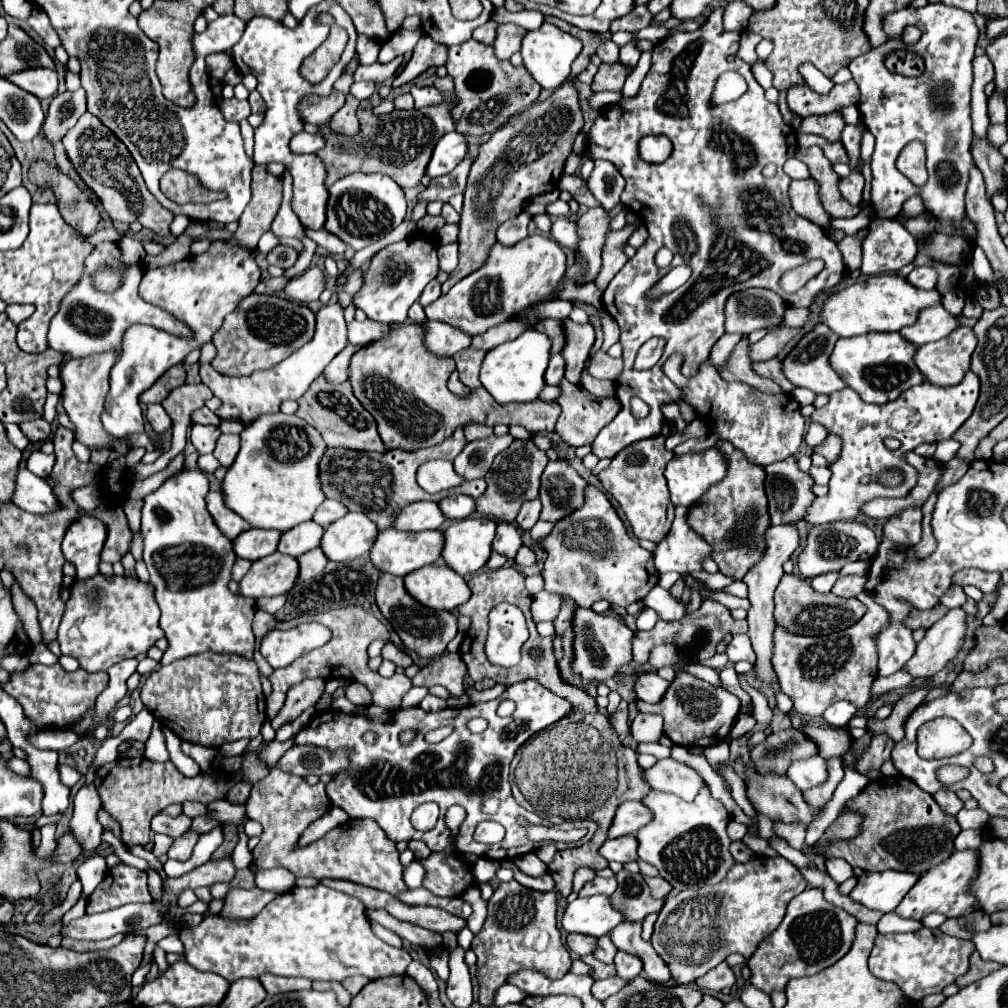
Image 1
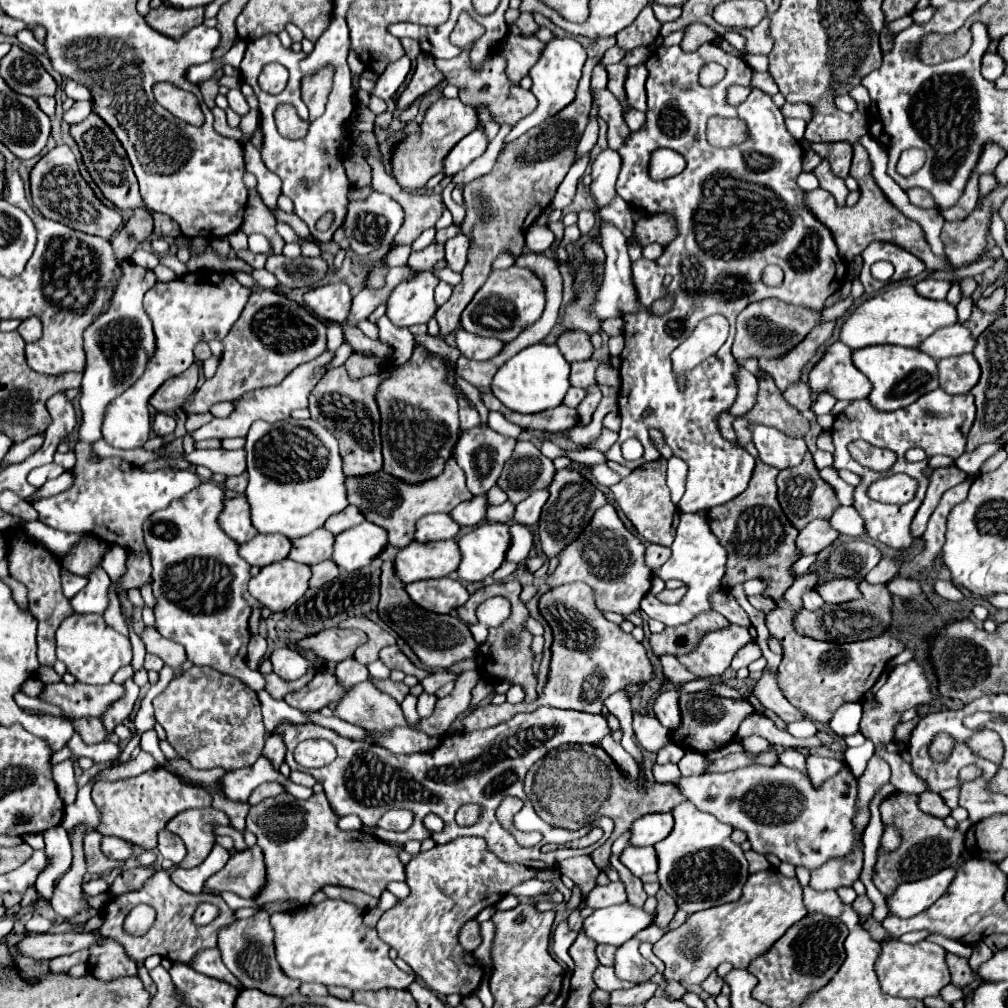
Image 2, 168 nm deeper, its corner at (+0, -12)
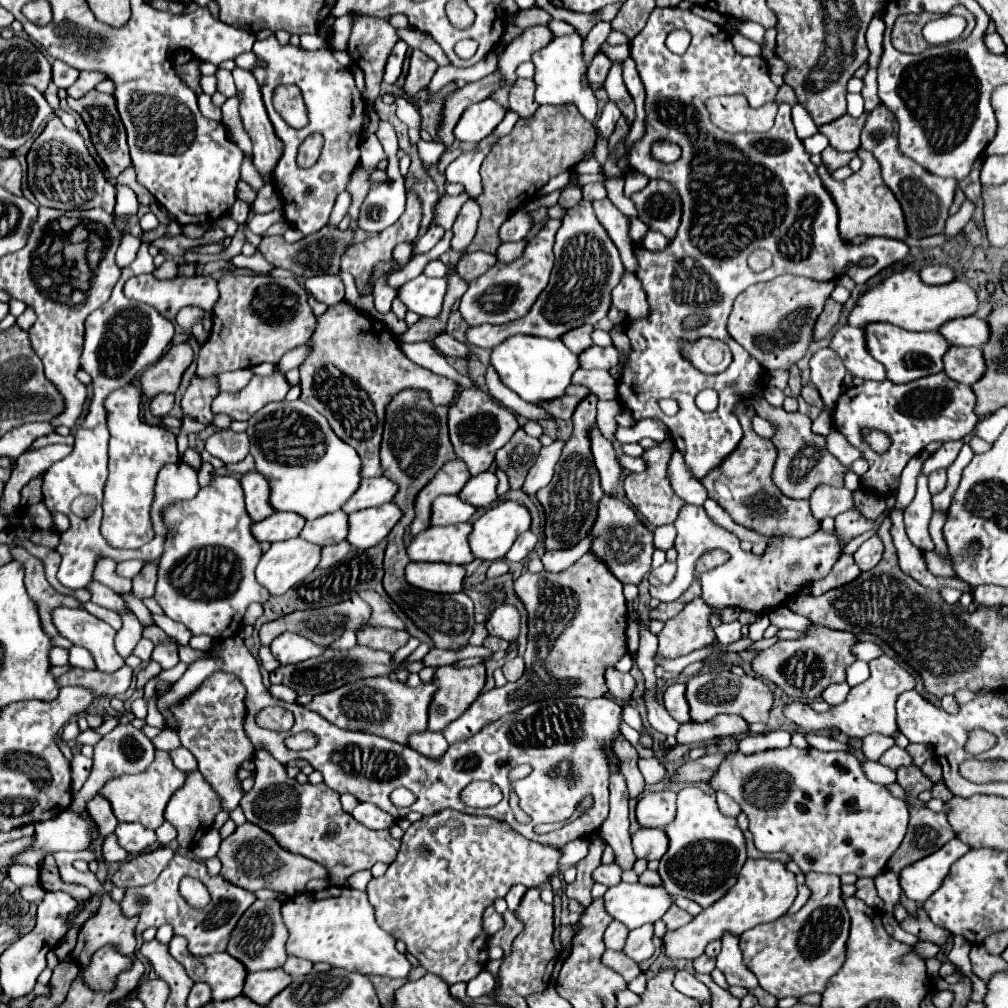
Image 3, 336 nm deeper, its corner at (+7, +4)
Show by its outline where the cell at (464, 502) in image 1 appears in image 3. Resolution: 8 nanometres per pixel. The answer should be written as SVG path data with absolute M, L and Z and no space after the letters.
M489 470L473 476L463 486L459 496L461 496L461 500L473 504L475 508L489 508L499 498L497 496L497 476Z

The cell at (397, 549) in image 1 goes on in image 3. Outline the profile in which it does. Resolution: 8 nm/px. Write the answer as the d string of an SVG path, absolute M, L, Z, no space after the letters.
M471 522L457 526L431 526L417 534L407 552L413 562L453 562L469 564L475 560L469 548Z

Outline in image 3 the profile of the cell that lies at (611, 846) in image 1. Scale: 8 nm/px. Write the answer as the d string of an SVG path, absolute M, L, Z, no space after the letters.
M641 828L633 834L633 850L637 858L661 860L669 848L669 838L659 828Z

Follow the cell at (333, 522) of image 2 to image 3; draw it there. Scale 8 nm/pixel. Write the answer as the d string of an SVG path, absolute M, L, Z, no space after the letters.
M387 476L363 478L357 494L353 496L353 500L349 500L349 504L343 506L343 510L347 514L351 514L355 510L363 510L363 508L371 508L371 506L381 506L381 504L391 502L395 494L397 494L397 484L393 484Z

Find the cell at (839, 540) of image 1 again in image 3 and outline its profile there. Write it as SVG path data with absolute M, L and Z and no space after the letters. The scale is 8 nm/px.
M871 536L869 540L865 540L861 544L861 548L855 552L855 560L859 564L861 570L869 570L873 566L877 566L877 562L881 560L883 554L883 544L877 536Z

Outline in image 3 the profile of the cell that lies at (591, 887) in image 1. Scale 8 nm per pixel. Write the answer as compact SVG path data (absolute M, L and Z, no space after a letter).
M615 862L613 864L601 864L593 872L593 880L601 882L605 886L615 886L621 882L621 868L617 868Z

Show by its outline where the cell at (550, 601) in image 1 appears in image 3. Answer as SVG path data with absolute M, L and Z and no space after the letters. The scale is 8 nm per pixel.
M499 606L491 618L487 620L487 630L491 636L503 638L503 640L515 640L519 634L519 612L515 606Z

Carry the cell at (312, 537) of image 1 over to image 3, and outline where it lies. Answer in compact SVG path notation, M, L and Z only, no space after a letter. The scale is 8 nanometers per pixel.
M337 510L333 514L307 522L299 536L307 542L313 542L319 546L329 546L329 544L337 544L337 542L345 540L347 532L349 532L347 514L343 510Z

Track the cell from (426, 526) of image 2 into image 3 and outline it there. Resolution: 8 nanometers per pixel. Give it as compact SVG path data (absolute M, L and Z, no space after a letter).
M457 494L439 496L433 502L431 522L435 526L449 526L449 524L459 524L459 522L469 522L475 512L477 512L477 508L463 502Z

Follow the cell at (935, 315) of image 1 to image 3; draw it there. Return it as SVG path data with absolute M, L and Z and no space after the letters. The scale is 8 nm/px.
M969 316L969 318L957 318L939 328L939 332L947 338L951 346L983 346L987 344L991 330L987 320Z

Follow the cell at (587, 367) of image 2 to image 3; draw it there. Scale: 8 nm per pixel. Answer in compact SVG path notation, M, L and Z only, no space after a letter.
M593 346L583 354L579 354L579 360L581 360L581 368L585 370L593 370L593 368L611 370L619 360L619 352L615 350L615 346L609 346L609 348Z

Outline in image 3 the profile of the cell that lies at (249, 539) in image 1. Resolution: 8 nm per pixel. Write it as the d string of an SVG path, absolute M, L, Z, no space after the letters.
M275 512L269 518L253 524L253 536L259 542L281 542L299 536L305 518L295 512Z

